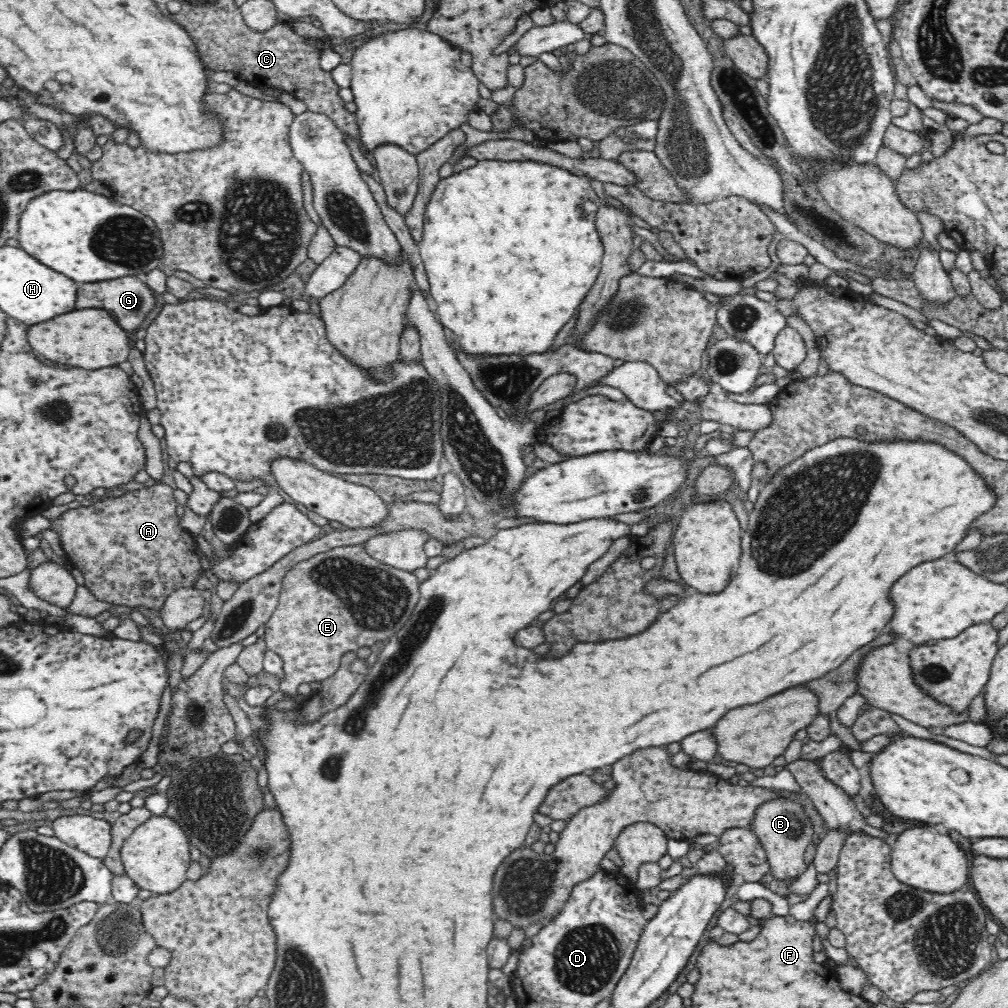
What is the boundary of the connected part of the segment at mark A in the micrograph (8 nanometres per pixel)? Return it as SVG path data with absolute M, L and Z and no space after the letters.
M159 482L124 496L110 496L92 507L82 505L80 508L68 509L51 521L52 530L56 530L62 539L67 563L80 571L84 578L83 584L98 600L127 607L160 609L173 590L193 585L201 570L200 550L195 541L196 536L180 527L173 491L170 486Z

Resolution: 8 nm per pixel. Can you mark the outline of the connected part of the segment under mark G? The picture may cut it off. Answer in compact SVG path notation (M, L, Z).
M137 277L118 278L112 282L92 282L92 284L82 284L78 288L76 294L76 308L104 308L112 314L112 318L116 318L116 324L131 334L138 330L141 322L152 307L154 306L154 297L152 292L144 282L141 282Z

